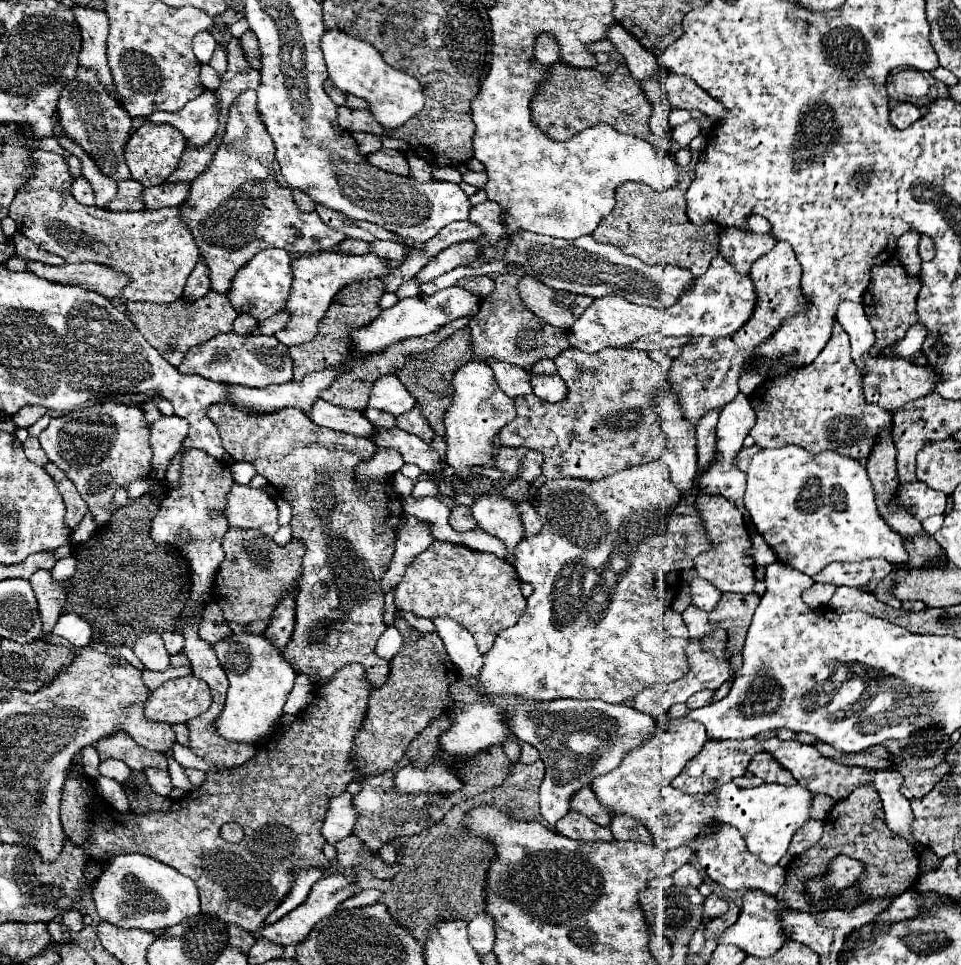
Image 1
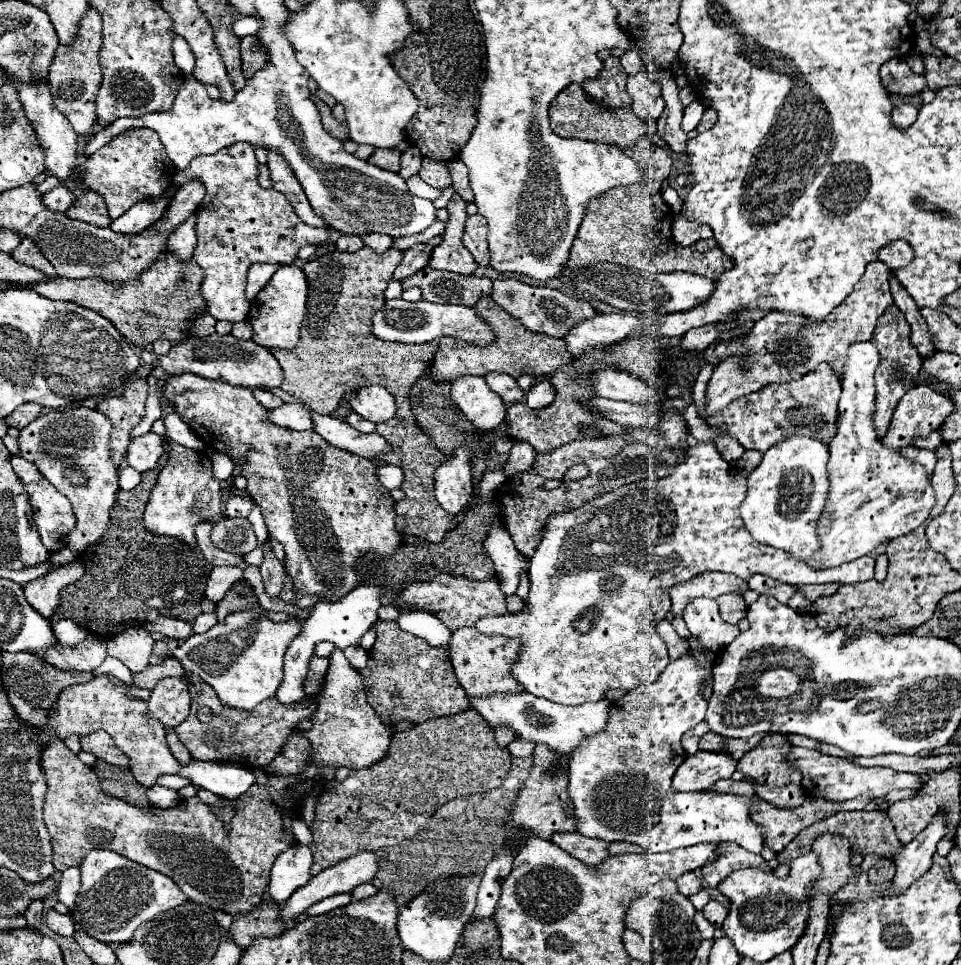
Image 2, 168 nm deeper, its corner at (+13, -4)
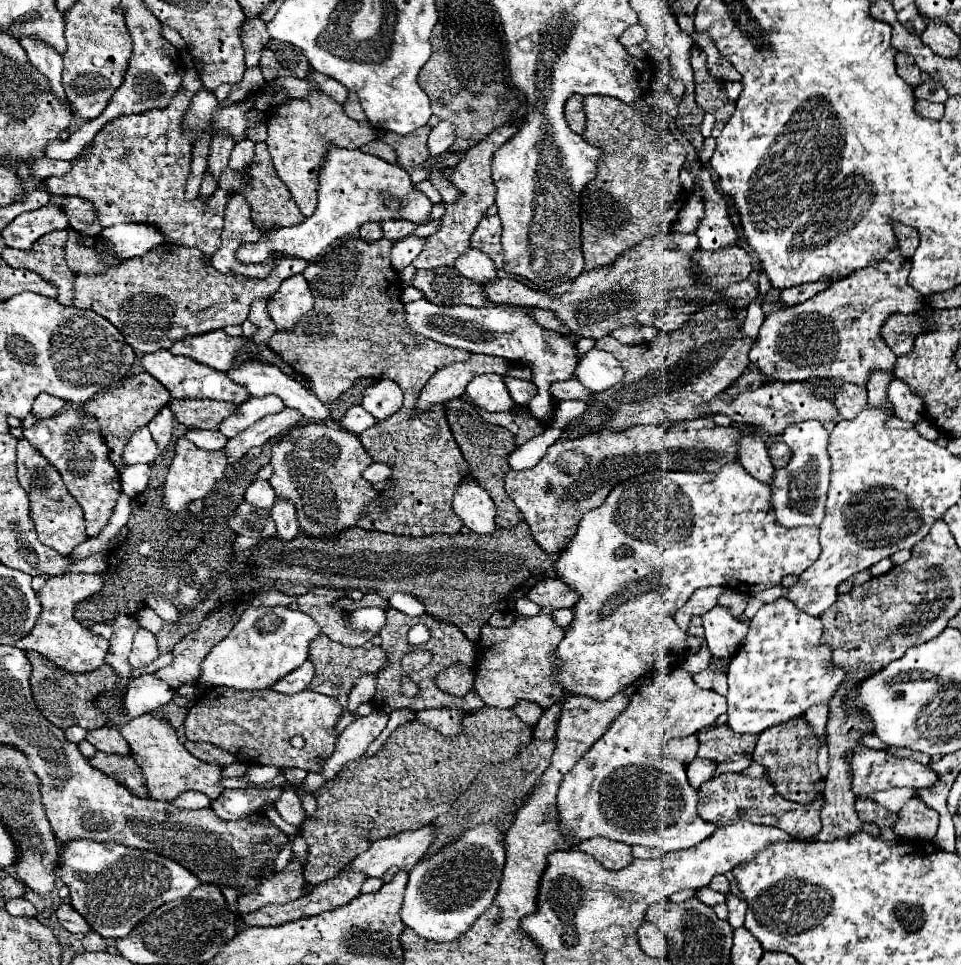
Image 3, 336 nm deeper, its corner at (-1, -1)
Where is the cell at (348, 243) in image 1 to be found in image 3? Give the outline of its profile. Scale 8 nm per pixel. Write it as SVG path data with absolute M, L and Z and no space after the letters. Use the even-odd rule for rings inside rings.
M366 222L360 226L360 238L366 240L366 242L372 242L372 240L380 240L382 238L382 228L378 222Z

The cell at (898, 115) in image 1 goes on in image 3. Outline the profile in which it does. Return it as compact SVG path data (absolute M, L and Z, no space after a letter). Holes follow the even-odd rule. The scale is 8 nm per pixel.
M920 100L916 104L916 112L924 118L932 118L932 120L940 120L944 116L944 104L934 104L934 102L924 102Z

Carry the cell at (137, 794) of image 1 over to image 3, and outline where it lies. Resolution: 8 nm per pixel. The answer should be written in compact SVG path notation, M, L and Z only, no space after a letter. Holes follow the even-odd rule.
M96 752L96 756L88 758L88 764L98 768L98 770L102 770L106 776L114 778L118 784L128 788L134 796L146 798L144 774L142 774L142 768L134 762L132 756Z

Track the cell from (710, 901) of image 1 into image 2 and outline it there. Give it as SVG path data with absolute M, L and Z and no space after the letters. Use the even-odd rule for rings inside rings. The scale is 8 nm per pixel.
M710 901L710 903L702 909L702 913L704 913L704 917L706 917L716 929L722 927L722 921L724 921L726 915L728 915L726 907L724 907L722 903L718 903L718 901Z

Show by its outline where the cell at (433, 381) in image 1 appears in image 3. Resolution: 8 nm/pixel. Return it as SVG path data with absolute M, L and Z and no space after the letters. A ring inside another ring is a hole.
M462 398L446 402L446 416L448 416L448 424L452 428L452 434L460 446L460 452L464 454L464 458L470 466L472 478L480 480L478 484L482 484L482 488L490 494L490 498L496 504L496 524L500 528L512 528L518 522L522 522L522 514L518 512L516 504L510 500L510 496L504 490L504 474L510 470L508 456L516 450L516 436L502 426L492 426L492 424L484 422L478 416L474 404L468 404Z

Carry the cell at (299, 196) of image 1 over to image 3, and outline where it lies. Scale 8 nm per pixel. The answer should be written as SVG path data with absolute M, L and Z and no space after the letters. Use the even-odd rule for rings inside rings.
M258 142L254 152L256 152L254 164L250 168L246 168L246 176L242 176L242 172L234 172L232 168L228 168L218 178L218 186L226 192L232 192L232 194L242 192L242 196L246 196L246 200L250 200L252 220L254 220L256 228L291 227L300 224L305 217L302 216L302 212L300 212L286 184L282 184L280 176L276 174L266 144Z

